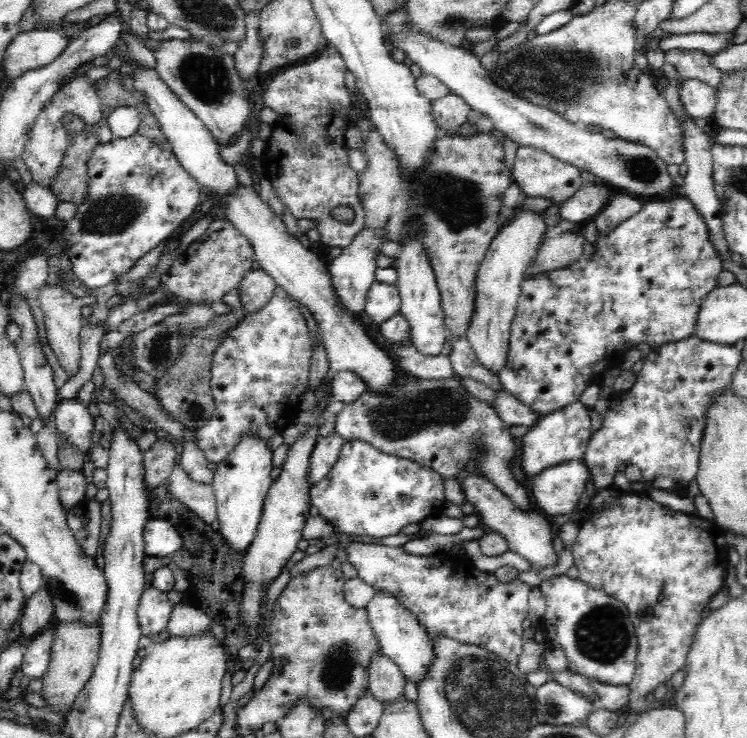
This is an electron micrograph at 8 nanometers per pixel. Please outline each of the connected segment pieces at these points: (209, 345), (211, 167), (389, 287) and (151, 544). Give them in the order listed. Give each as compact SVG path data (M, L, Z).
M232 290L224 296L223 302L230 307L230 314L218 315L212 325L193 333L182 348L180 357L175 364L168 368L163 377L156 380L155 397L160 402L164 412L173 420L189 428L198 430L215 417L215 403L210 390L210 366L212 357L219 347L222 338L227 337L228 331L233 331L245 318L245 309L240 301L240 291Z
M140 64L134 66L134 88L146 96L146 104L150 112L160 123L161 131L167 136L168 144L175 153L182 168L204 188L212 190L214 194L226 194L236 188L236 169L232 165L224 164L218 154L218 146L212 140L212 134L206 132L200 119L174 95L172 89L164 83L154 70L146 70Z
M374 282L368 291L365 312L374 324L398 316L401 310L401 299L396 285Z
M150 518L144 528L143 539L146 556L163 558L183 548L180 533L164 519Z

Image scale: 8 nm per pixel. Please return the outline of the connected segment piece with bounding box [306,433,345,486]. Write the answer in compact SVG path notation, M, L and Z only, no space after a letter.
M332 434L327 438L320 439L310 450L308 458L308 483L310 486L322 480L332 470L333 464L337 461L338 454L345 440L339 434Z

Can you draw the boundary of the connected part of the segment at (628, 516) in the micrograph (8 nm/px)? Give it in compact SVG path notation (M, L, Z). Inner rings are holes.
M610 486L608 488L596 488L594 496L589 501L588 506L584 511L579 512L579 530L577 533L576 541L571 549L574 556L573 564L576 565L579 572L579 579L584 581L590 587L604 591L608 596L616 597L630 616L630 620L634 625L634 630L637 638L637 659L635 675L632 682L629 684L629 712L646 712L649 708L649 703L646 701L646 694L653 692L658 684L664 683L671 676L679 670L685 668L685 658L689 653L689 648L693 643L693 636L695 635L695 628L702 620L702 611L708 606L710 599L718 594L721 590L726 590L726 579L728 564L728 548L730 546L727 541L728 536L724 529L716 525L712 520L704 519L698 514L686 514L678 512L677 510L670 510L664 504L652 500L646 494L633 494L628 490L621 490L619 487Z

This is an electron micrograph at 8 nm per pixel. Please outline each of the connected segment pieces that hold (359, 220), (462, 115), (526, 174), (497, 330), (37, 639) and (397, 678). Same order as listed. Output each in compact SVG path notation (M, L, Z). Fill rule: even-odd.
M326 50L316 60L296 66L296 68L284 68L274 80L268 83L268 87L262 96L264 106L268 106L276 112L278 120L271 125L272 130L266 140L265 151L256 167L263 170L270 181L285 208L296 220L305 218L316 220L319 230L319 242L329 248L338 246L346 248L352 242L356 232L365 226L365 210L361 206L359 197L359 179L357 172L350 166L348 151L344 136L346 131L354 126L352 112L352 99L346 88L346 66L337 50ZM348 206L354 212L352 222L342 222L332 216L334 208Z
M450 94L447 97L431 101L433 117L440 136L455 137L460 135L461 127L468 123L471 108L460 96Z
M519 146L516 157L511 168L512 178L520 187L520 192L528 198L550 199L551 205L560 206L565 203L573 194L576 194L580 187L586 184L581 177L579 168L572 166L543 150L531 146Z
M530 209L520 211L496 233L480 263L475 282L476 310L466 338L478 357L478 363L494 375L499 376L507 362L511 324L516 316L522 282L526 279L528 263L537 254L536 246L548 235L544 230L548 230L548 227L542 213L538 214Z
M53 626L42 630L32 640L28 640L24 647L21 671L30 678L42 678L47 672L51 656Z
M376 653L371 658L367 688L382 706L392 703L392 700L406 697L404 694L406 682L404 675L392 659L380 653Z

